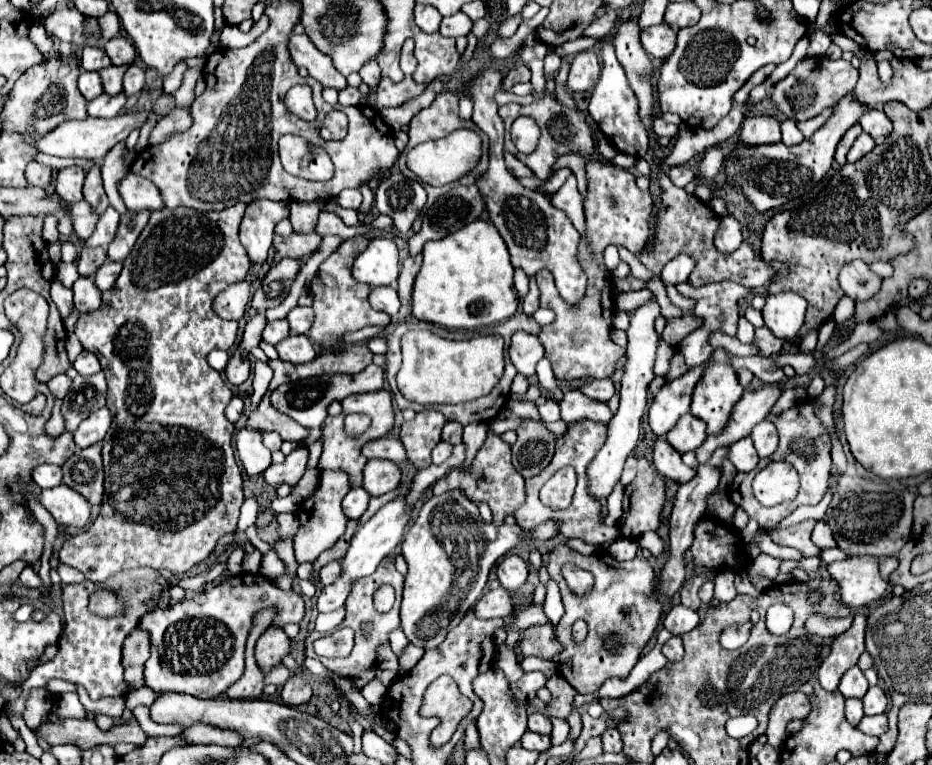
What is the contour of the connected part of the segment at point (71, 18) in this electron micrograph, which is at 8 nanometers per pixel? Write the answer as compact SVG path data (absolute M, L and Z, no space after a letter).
M54 9L50 11L44 21L42 21L42 27L46 29L48 35L54 35L56 39L60 41L68 41L68 43L76 43L80 47L84 45L96 45L98 41L96 39L90 39L86 41L84 37L84 17L76 11L76 9Z

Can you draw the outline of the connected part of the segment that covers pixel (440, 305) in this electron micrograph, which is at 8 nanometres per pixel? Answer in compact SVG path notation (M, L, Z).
M472 221L464 229L424 245L424 263L416 277L412 291L412 315L420 321L438 323L446 329L478 329L484 325L500 323L516 313L518 295L514 289L514 267L510 265L504 239L490 221Z

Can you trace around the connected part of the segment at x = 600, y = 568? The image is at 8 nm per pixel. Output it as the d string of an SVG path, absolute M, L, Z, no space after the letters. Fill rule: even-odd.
M558 545L550 553L548 573L558 583L566 609L556 627L556 637L564 645L564 651L554 659L558 673L564 675L564 679L578 693L592 693L600 689L602 683L610 677L628 677L662 619L664 603L656 597L656 575L652 565L644 557L636 557L632 561L618 561L604 551L586 557L566 545ZM564 563L572 563L594 575L594 589L590 595L576 597L570 593L560 573L560 567ZM578 619L584 619L588 623L588 637L582 645L574 645L570 635L572 625Z

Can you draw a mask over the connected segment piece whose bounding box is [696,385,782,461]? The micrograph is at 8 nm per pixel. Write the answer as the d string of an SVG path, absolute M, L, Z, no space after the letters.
M766 385L760 391L744 391L740 401L732 409L726 427L720 433L710 435L700 445L700 449L696 449L696 459L708 459L718 447L730 447L732 443L748 437L754 425L766 419L780 393L780 385Z

